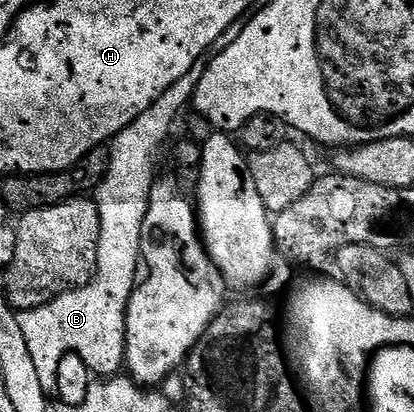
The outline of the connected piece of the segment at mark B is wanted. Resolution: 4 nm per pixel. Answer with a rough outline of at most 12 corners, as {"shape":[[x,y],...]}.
{"shape":[[192,91],[110,141],[92,279],[19,312],[44,390],[72,352],[119,376],[156,154]]}

